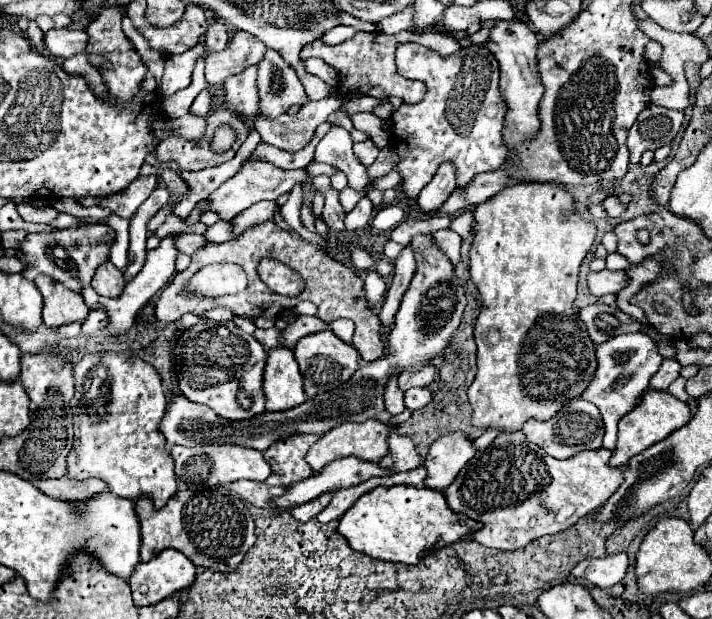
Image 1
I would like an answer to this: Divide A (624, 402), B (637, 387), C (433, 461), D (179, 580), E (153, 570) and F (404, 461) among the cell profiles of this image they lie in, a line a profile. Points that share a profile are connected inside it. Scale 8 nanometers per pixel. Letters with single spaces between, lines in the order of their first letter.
A B
C
D E
F

